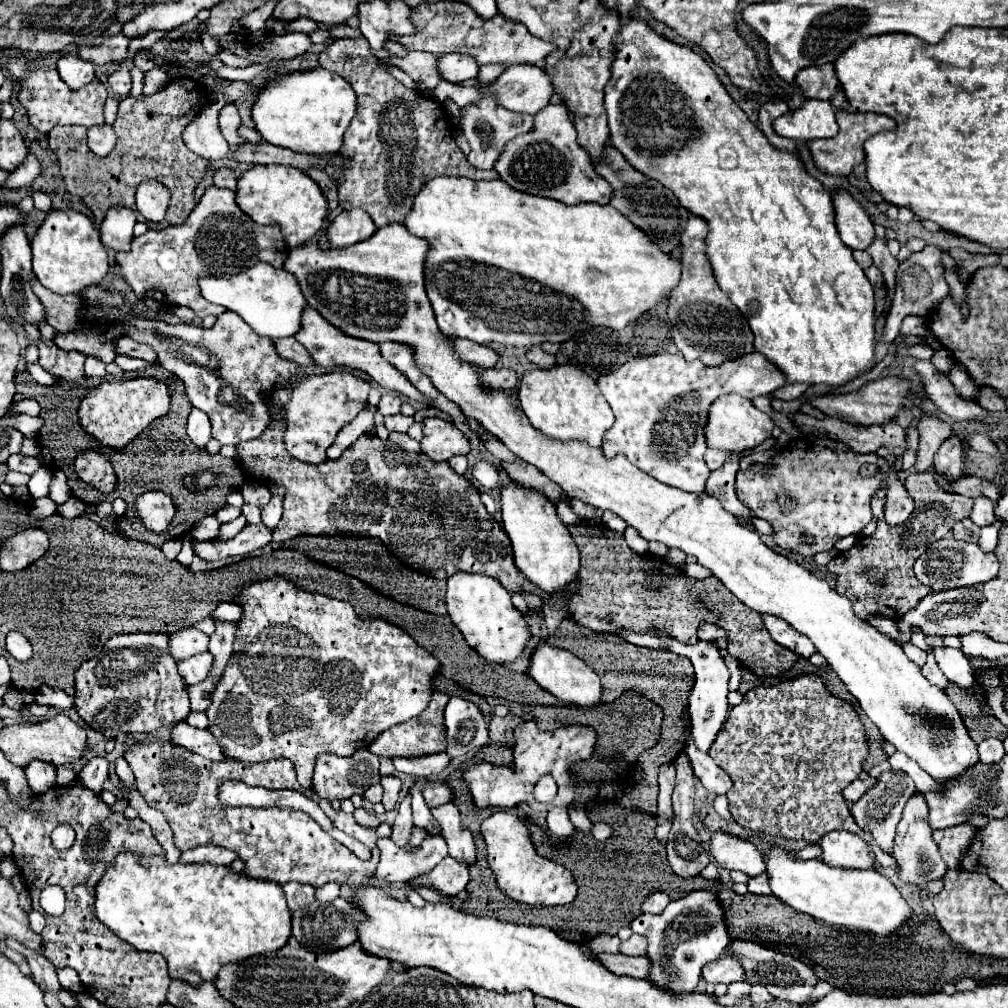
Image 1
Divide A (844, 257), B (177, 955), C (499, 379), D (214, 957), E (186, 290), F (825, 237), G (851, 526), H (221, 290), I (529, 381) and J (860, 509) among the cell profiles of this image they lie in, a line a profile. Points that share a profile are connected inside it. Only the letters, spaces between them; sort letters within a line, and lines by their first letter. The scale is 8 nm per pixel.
A F
B D
C
E
G J
H
I

